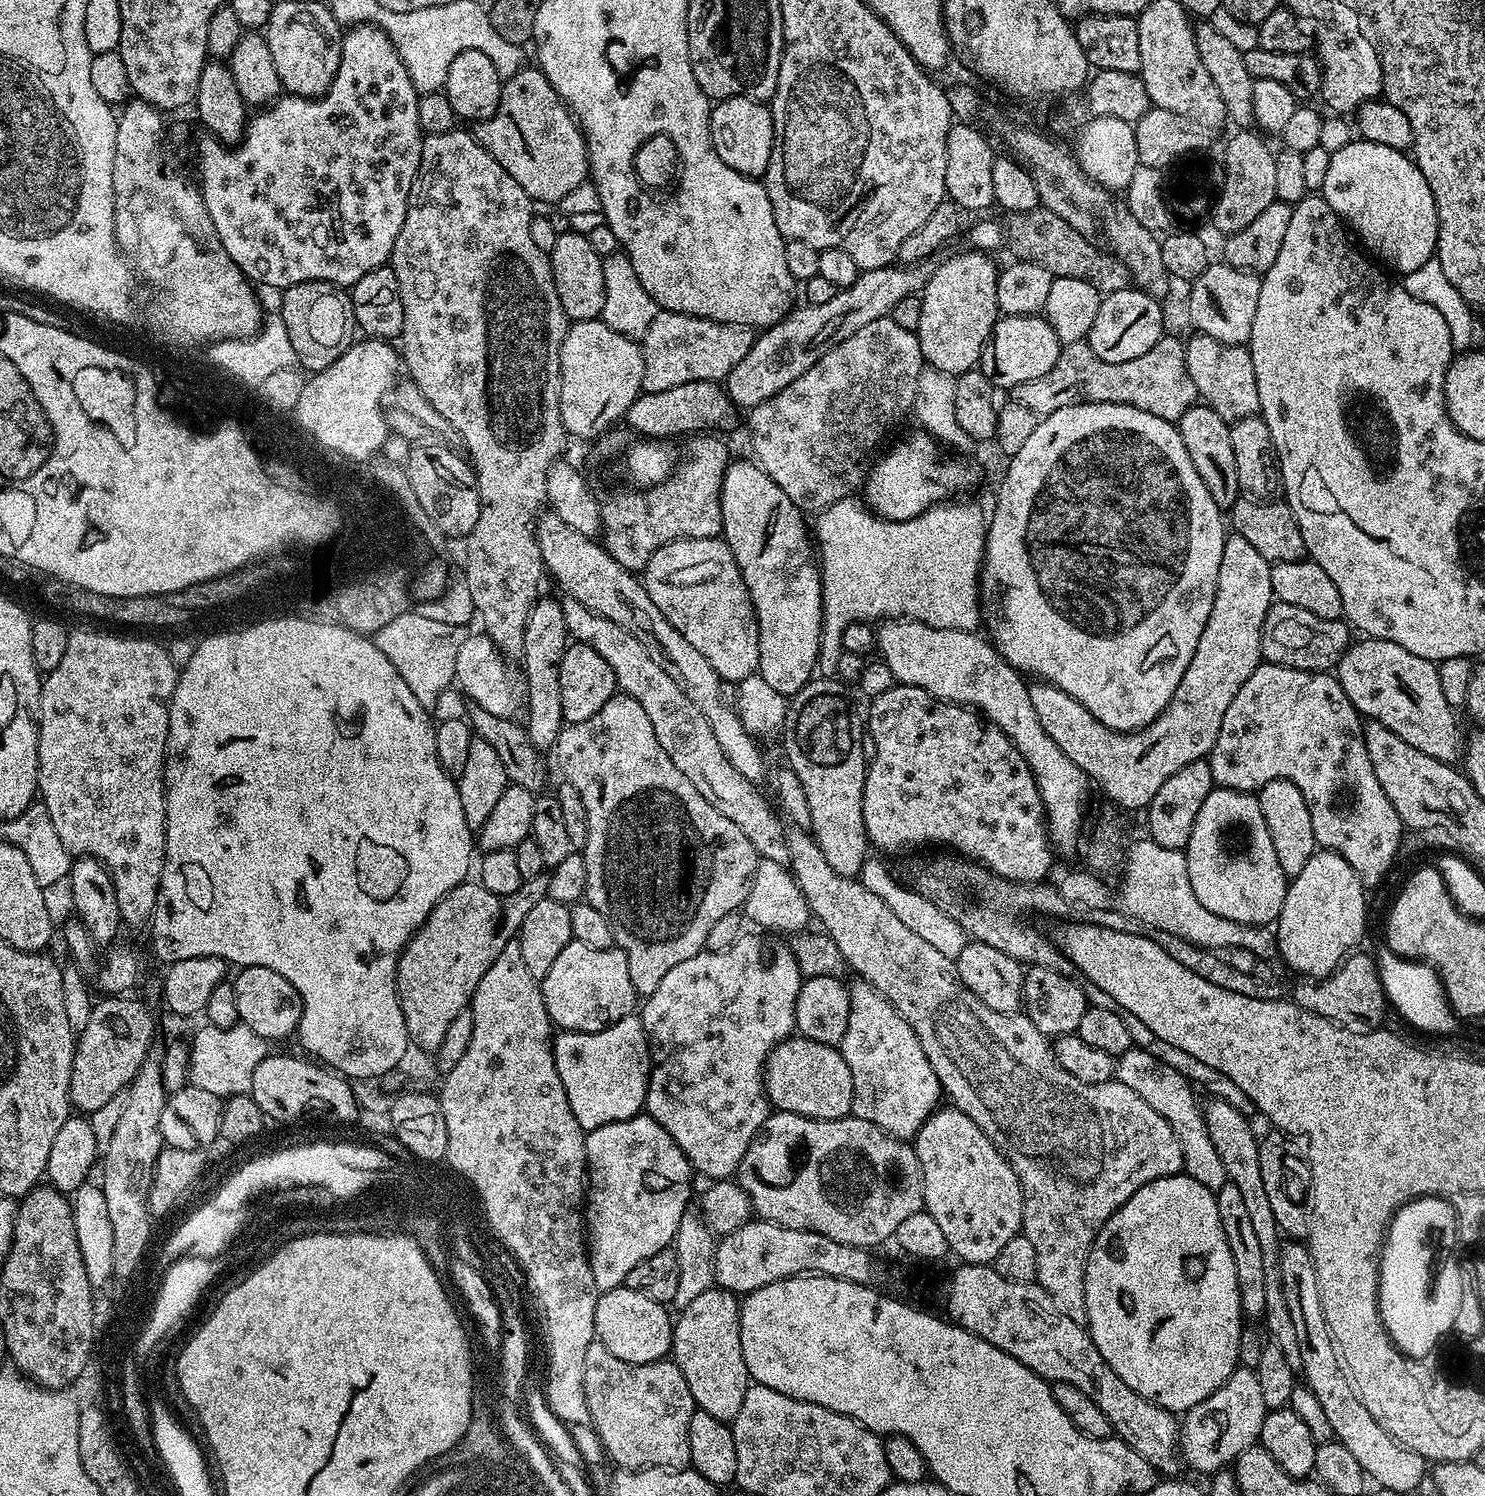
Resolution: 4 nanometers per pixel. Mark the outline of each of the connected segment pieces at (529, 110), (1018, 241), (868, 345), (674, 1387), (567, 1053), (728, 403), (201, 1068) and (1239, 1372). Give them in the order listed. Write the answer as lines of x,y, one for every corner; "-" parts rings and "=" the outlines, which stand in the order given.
525,66
518,74
503,81
498,110
490,118
475,125
474,135
479,144
492,155
494,162
498,162
498,166
502,166
502,170
506,170
506,174
510,174
510,178
514,178
514,182
518,182
518,186
522,186
522,190
526,190
534,202
540,203
541,200
544,204
555,205
570,190
574,190
574,186
589,179
588,147
584,133
576,123
575,116
564,105
564,99
556,93
539,67
=
1039,207
1034,210
1011,213
1006,219
1004,222
1006,244
1007,247
1010,246
1013,252
1011,255
1015,259
1038,262
1040,265
1046,266
1053,274
1053,277
1081,279
1082,282
1088,282
1090,286
1098,290
1102,296
1117,293
1118,290
1131,287
1129,270
1120,259
1115,257
1110,251
1088,241
1077,230
1074,230
1072,226
1069,226
1064,219
1054,214
1054,212
=
891,315
862,326
858,334
834,346
790,386
747,413
755,463
775,484
782,486
790,502
805,514
819,514
834,502
851,497
855,493
852,491
855,488
857,491
866,479
872,451
907,412
909,415
913,411
922,379
920,370
925,366
916,333
898,326
=
593,1342
586,1350
586,1370
584,1371
584,1393
588,1413
592,1415
592,1427
596,1429
607,1459
613,1460
620,1470
638,1468
670,1468
679,1470
691,1465
690,1458
690,1418
698,1411
690,1387
672,1358
631,1364
614,1358
610,1350
599,1342
=
639,1019
619,1020
599,1034
557,1031
552,1054
558,1078
562,1078
562,1086
567,1090
570,1110
574,1110
574,1118
578,1118
578,1126
582,1126
585,1133
594,1131
597,1126
641,1115
648,1093
650,1064
646,1059
648,1042
=
699,380
682,382
682,386
670,386
670,390
658,390
654,393
641,391
630,406
626,423
641,435
639,437
662,442
668,438
666,436
687,437
689,434
699,433
701,429
715,430
717,433
728,432
736,424
736,415
736,403
728,396
727,387
723,383
=
209,1023
202,1026
190,1041
189,1083
221,1098
251,1093
255,1067
269,1055
269,1043
242,1023
228,1028
=
1238,1366
1230,1378
1210,1398
1193,1404
1190,1411
1183,1413
1178,1428
1178,1455
1185,1465
1196,1472
1213,1474
1225,1469
1241,1456
1247,1448
1260,1439
1264,1415
1269,1412
1262,1402
1262,1386
1251,1368

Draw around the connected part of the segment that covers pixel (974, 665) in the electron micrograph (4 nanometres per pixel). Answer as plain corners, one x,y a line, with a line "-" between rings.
888,618
881,624
884,625
876,632
878,652
890,666
893,677
901,684
913,684
915,688
926,690
937,700
971,706
997,724
1012,739
1036,778
1051,843
1064,848
1075,845
1082,836
1080,823
1084,820
1084,795
1090,780
1080,767
1066,758
1050,734
1042,730
1042,722
1038,722
1038,714
1034,714
1034,702
1030,702
1025,677
1004,661
983,635
976,636
980,634
975,631
932,628
920,620
907,618

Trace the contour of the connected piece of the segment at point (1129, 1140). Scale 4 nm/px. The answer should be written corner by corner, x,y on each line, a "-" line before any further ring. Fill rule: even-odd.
804,830
789,831
787,863
790,865
792,875
796,878
797,886
799,886
806,898
809,913
815,919
816,916
820,919
819,927
834,940
835,946
838,946
838,950
841,951
845,965
851,970
853,968
860,975
857,977
863,978
880,995
892,1003
892,1009
908,1023
910,1030
916,1035
916,1042
920,1045
922,1054
928,1059
933,1074
938,1078
943,1095
945,1097
949,1096
952,1099
949,1101
951,1101
954,1107
962,1114
966,1114
966,1118
970,1118
970,1122
974,1122
974,1126
978,1126
978,1130
982,1130
982,1134
986,1134
986,1138
1007,1158
1008,1165
1014,1170
1014,1174
1020,1183
1020,1189
1024,1195
1024,1227
1022,1235
1030,1238
1030,1242
1038,1254
1038,1270
1036,1271
1035,1283
1041,1284
1044,1287
1046,1294
1050,1294
1050,1302
1054,1302
1054,1307
1060,1313
1066,1314
1066,1318
1070,1318
1070,1322
1087,1325
1088,1315
1086,1314
1084,1271
1086,1270
1086,1262
1088,1261
1088,1252
1092,1249
1092,1244
1100,1233
1100,1227
1138,1189
1163,1176
1175,1176
1183,1169
1183,1152
1180,1149
1174,1130
1167,1124
1166,1118
1162,1118
1162,1115
1158,1114
1156,1110
1151,1109
1129,1086
1120,1084
1117,1079
1110,1079
1105,1084
1083,1084
1082,1082
1078,1082
1078,1078
1074,1078
1069,1072
1062,1070
1057,1065
1053,1053
1050,1051
1049,1041
1041,1036
1039,1032
1028,1029
1027,1016
1023,1014
995,1012
994,1010
990,1010
990,1006
983,1004
977,996
970,994
970,990
964,987
960,983
960,979
956,977
956,966
949,956
942,954
941,951
930,946
930,943
926,942
925,939
914,934
914,931
904,925
901,919
897,918
893,911
890,910
890,907
886,906
881,898
878,898
877,894
872,894
870,890
866,890
866,887
860,884
859,879
850,876
839,876
837,872
830,870
830,865
826,863
826,858
822,858
822,850
818,850
815,836
-
995,1028
1020,1029
1017,1032
1008,1032
1005,1034
1004,1048
1008,1052
1000,1052
997,1056
992,1056
992,1031

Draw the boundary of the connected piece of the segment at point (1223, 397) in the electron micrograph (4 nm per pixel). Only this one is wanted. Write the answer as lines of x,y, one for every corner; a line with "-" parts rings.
1192,334
1184,346
1184,361
1190,370
1197,397
1222,419
1235,422
1260,412
1254,362
1247,347
1223,344
1203,334

